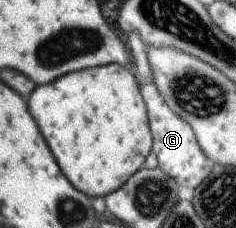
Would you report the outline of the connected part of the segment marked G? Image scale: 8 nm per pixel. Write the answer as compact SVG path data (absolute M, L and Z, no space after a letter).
M142 85L141 95L143 95L143 101L147 105L147 117L149 117L152 135L150 150L156 155L158 169L172 178L178 187L195 189L197 185L201 184L203 177L209 174L212 169L212 162L200 150L191 127L169 109L165 100L155 89L155 85Z

